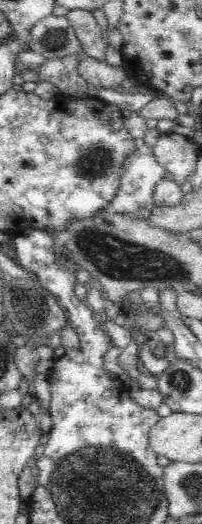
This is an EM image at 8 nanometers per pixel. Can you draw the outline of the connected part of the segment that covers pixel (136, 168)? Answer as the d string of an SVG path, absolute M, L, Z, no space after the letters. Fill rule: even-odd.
M140 150L133 159L125 161L125 177L110 210L127 216L134 215L142 208L153 208L155 189L159 181L166 178L165 175L167 172L155 155Z

